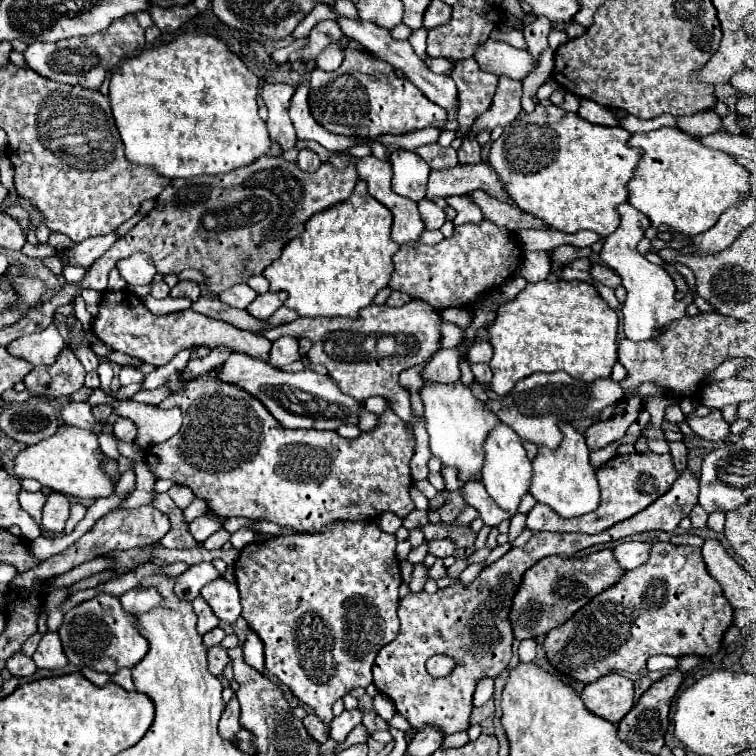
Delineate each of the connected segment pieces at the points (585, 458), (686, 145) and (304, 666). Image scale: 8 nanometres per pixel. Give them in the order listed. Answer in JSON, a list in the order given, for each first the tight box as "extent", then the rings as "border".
[{"extent":[530,423,600,517],"border":[[[562,423],[560,431],[564,435],[560,447],[556,451],[548,451],[548,447],[538,447],[538,455],[532,461],[534,477],[530,495],[556,511],[560,517],[580,517],[584,513],[592,513],[600,505],[600,487],[596,479],[596,467],[590,463],[590,451],[586,447],[584,437],[572,427]]]},{"extent":[628,127,750,235],"border":[[[662,127],[650,133],[638,133],[632,135],[630,143],[634,147],[642,147],[644,155],[640,167],[636,169],[636,175],[628,183],[628,203],[638,211],[642,211],[656,229],[660,225],[668,225],[670,229],[684,235],[704,233],[718,221],[718,217],[726,209],[740,205],[744,201],[746,191],[750,189],[750,173],[740,163],[736,163],[730,155],[722,151],[712,151],[704,147],[700,141],[696,141],[694,137],[690,137],[680,129]]]},{"extent":[234,521,402,727],"border":[[[346,521],[344,525],[338,527],[326,527],[324,531],[316,533],[316,535],[292,535],[292,537],[270,537],[266,541],[254,541],[250,545],[246,545],[240,551],[240,557],[234,563],[234,577],[240,589],[240,599],[242,599],[242,617],[248,621],[250,629],[254,629],[254,633],[262,639],[264,643],[264,655],[266,655],[266,669],[270,675],[274,675],[278,681],[282,681],[284,685],[290,687],[290,691],[304,701],[308,707],[314,709],[314,715],[326,725],[330,727],[334,715],[332,715],[332,705],[336,699],[342,699],[348,691],[356,689],[356,687],[368,687],[372,683],[372,665],[374,659],[380,651],[380,647],[384,647],[386,643],[390,643],[400,629],[400,619],[398,619],[398,587],[402,585],[402,575],[400,575],[400,561],[396,557],[396,537],[390,533],[380,531],[372,521],[364,521],[364,523],[352,523]]]}]

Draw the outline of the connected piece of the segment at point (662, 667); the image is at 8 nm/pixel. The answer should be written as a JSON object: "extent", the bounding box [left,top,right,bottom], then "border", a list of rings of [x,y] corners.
{"extent":[648,655,678,671],"border":[[[656,655],[648,659],[648,671],[674,671],[678,666],[678,659],[668,655]]]}

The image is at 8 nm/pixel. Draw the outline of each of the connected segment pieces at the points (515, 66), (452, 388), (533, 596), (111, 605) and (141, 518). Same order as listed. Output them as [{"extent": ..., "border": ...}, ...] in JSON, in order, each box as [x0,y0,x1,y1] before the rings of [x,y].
[{"extent":[474,39,536,81],"border":[[[490,39],[478,47],[474,59],[484,67],[484,71],[498,77],[506,75],[516,81],[524,81],[536,69],[536,61],[528,49],[516,49],[508,43]]]},{"extent":[420,381,500,479],"border":[[[460,381],[450,385],[424,385],[420,395],[424,401],[424,417],[432,455],[438,457],[444,467],[458,469],[458,479],[480,479],[486,457],[484,441],[496,423],[500,423],[500,419],[486,411],[484,403],[478,401],[470,387],[462,385]]]},{"extent":[512,549,624,641],"border":[[[610,549],[580,557],[544,557],[526,573],[520,589],[514,595],[512,623],[516,623],[516,639],[522,641],[528,637],[540,637],[552,631],[554,627],[564,625],[594,595],[616,583],[622,573],[624,569],[616,567]]]},{"extent":[58,595,148,673],"border":[[[96,595],[76,605],[64,615],[64,623],[58,629],[58,635],[68,661],[76,665],[76,669],[116,673],[118,669],[124,667],[132,669],[134,665],[138,665],[148,651],[148,641],[138,633],[136,621],[138,621],[136,617],[126,615],[126,611],[120,607],[118,597]]]},{"extent":[32,505,170,579],"border":[[[150,505],[138,507],[138,509],[114,509],[108,515],[104,515],[102,519],[98,519],[96,525],[86,535],[82,535],[74,545],[70,545],[68,549],[64,549],[58,555],[46,559],[44,563],[40,563],[40,567],[36,567],[36,571],[32,571],[32,577],[52,579],[54,575],[62,575],[62,573],[82,565],[82,563],[98,557],[98,555],[108,555],[110,551],[116,551],[116,549],[144,547],[144,545],[150,545],[154,541],[160,541],[168,531],[170,531],[168,515],[156,511]]]}]

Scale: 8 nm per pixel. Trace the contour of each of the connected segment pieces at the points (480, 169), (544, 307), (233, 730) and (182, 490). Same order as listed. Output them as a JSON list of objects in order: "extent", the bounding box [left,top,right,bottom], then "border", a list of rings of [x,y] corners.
[{"extent":[426,163,512,203],"border":[[[480,163],[478,167],[456,165],[454,169],[432,171],[427,183],[426,199],[434,201],[450,195],[466,195],[476,189],[484,189],[488,195],[500,199],[502,203],[512,201],[498,173],[486,163]]]},{"extent":[488,279,618,395],"border":[[[544,279],[540,283],[528,283],[520,295],[498,309],[488,333],[490,345],[494,347],[490,361],[494,371],[492,389],[498,395],[508,395],[516,381],[538,371],[564,371],[584,381],[610,377],[618,359],[616,311],[586,281]]]},{"extent":[218,697,240,743],"border":[[[232,697],[230,703],[226,705],[226,709],[222,711],[222,717],[220,717],[220,725],[218,725],[218,733],[222,739],[230,741],[230,743],[238,743],[236,741],[236,733],[240,731],[240,705],[238,705],[238,699]]]},{"extent":[168,485,194,509],"border":[[[172,485],[168,495],[180,509],[186,509],[194,501],[194,493],[186,485]]]}]

